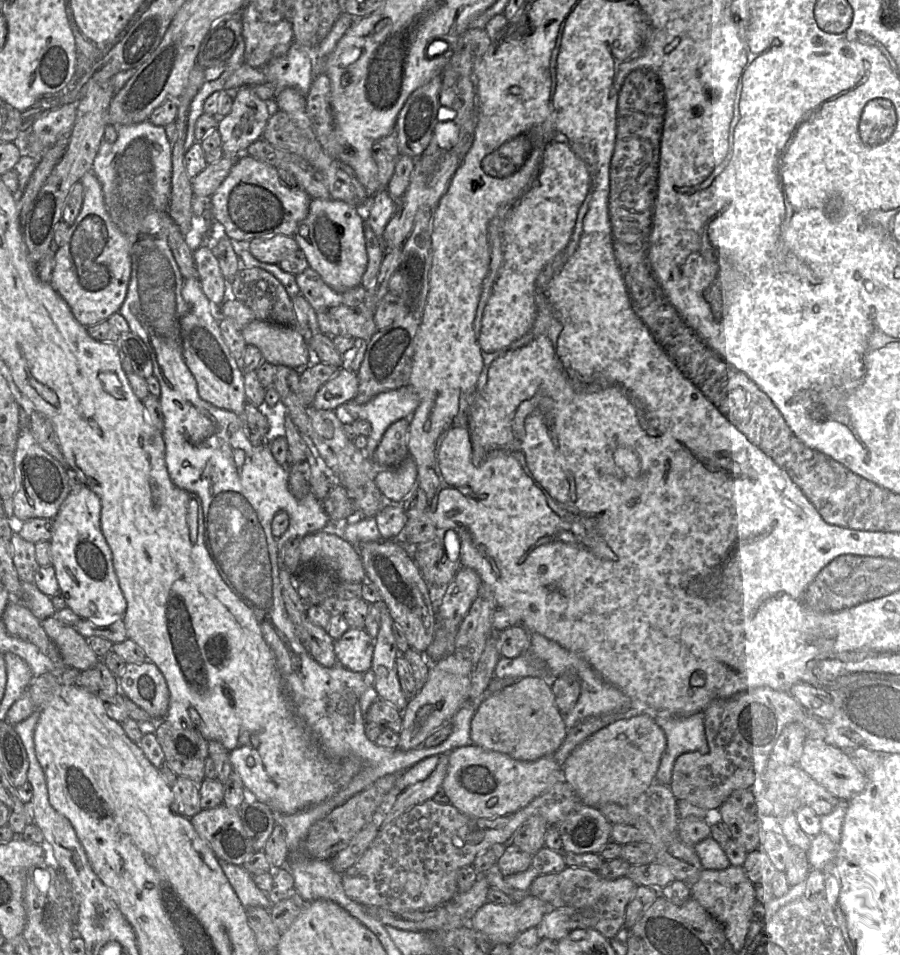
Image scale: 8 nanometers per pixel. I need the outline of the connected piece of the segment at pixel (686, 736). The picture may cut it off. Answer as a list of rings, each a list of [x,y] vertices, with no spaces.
[[[646,710],[663,729],[667,746],[662,756],[660,767],[655,780],[663,785],[670,785],[672,771],[677,758],[692,751],[709,752],[709,746],[705,734],[704,712],[687,717],[673,716],[668,712],[653,713]]]

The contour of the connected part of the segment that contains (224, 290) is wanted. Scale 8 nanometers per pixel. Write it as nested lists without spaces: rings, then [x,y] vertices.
[[[200,246],[193,251],[193,259],[203,293],[209,301],[221,306],[228,297],[228,284],[213,251],[206,246]]]

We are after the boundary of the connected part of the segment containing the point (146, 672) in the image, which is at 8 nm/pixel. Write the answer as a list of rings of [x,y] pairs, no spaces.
[[[153,662],[126,664],[118,682],[121,693],[153,719],[166,715],[170,693],[163,674]]]

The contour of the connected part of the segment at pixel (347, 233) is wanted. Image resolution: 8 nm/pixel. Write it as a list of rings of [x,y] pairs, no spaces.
[[[312,199],[307,217],[298,225],[294,239],[303,250],[309,266],[315,270],[333,290],[345,292],[361,285],[368,263],[365,242],[363,207],[355,207],[344,201]]]

